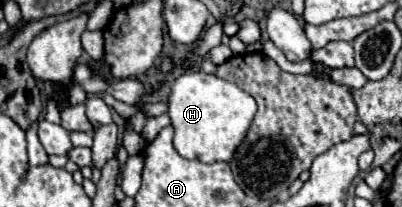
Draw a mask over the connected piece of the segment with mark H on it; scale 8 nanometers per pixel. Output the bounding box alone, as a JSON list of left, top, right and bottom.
[168,72,256,162]

